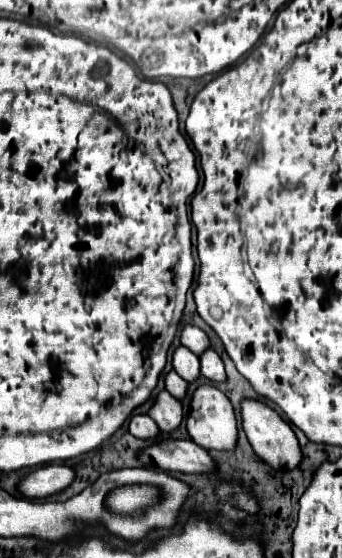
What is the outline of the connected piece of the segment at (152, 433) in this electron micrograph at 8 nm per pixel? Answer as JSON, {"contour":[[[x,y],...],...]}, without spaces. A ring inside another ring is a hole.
{"contour":[[[135,415],[129,423],[129,433],[139,439],[149,439],[149,441],[153,441],[161,435],[157,423],[149,415]]]}

